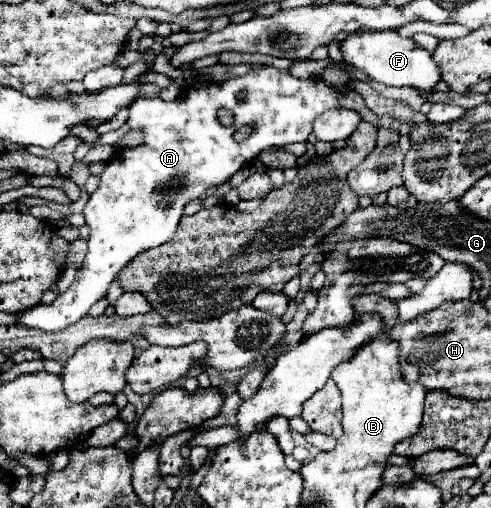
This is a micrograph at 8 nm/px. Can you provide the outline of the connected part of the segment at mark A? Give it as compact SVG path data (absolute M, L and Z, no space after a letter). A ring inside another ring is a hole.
M260 67L256 71L250 71L244 77L234 77L224 83L196 81L196 87L194 85L186 87L184 95L178 95L174 101L162 101L158 97L156 99L136 99L130 107L128 127L132 131L140 131L144 135L144 143L134 149L116 151L102 173L102 183L96 193L90 195L90 201L84 207L86 225L90 227L88 253L86 253L82 267L76 273L74 283L68 287L68 291L60 293L50 305L40 303L40 305L34 305L32 309L18 313L16 325L40 329L40 331L60 331L60 329L66 329L72 323L76 323L80 317L84 317L90 311L90 307L98 299L102 299L106 295L110 283L116 279L120 269L130 259L134 259L142 251L158 247L174 237L176 225L182 217L182 207L186 203L204 195L204 191L210 185L224 183L244 163L258 157L264 149L284 147L284 145L296 143L296 141L306 141L308 135L312 133L314 119L332 107L338 107L338 93L332 87L328 87L322 79L296 79L288 71L282 71L276 67ZM240 91L246 91L246 101L242 101L242 103L238 103ZM220 109L232 111L232 115L234 115L232 125L226 127L218 121ZM242 127L250 127L250 133L244 139L236 139L234 133Z

